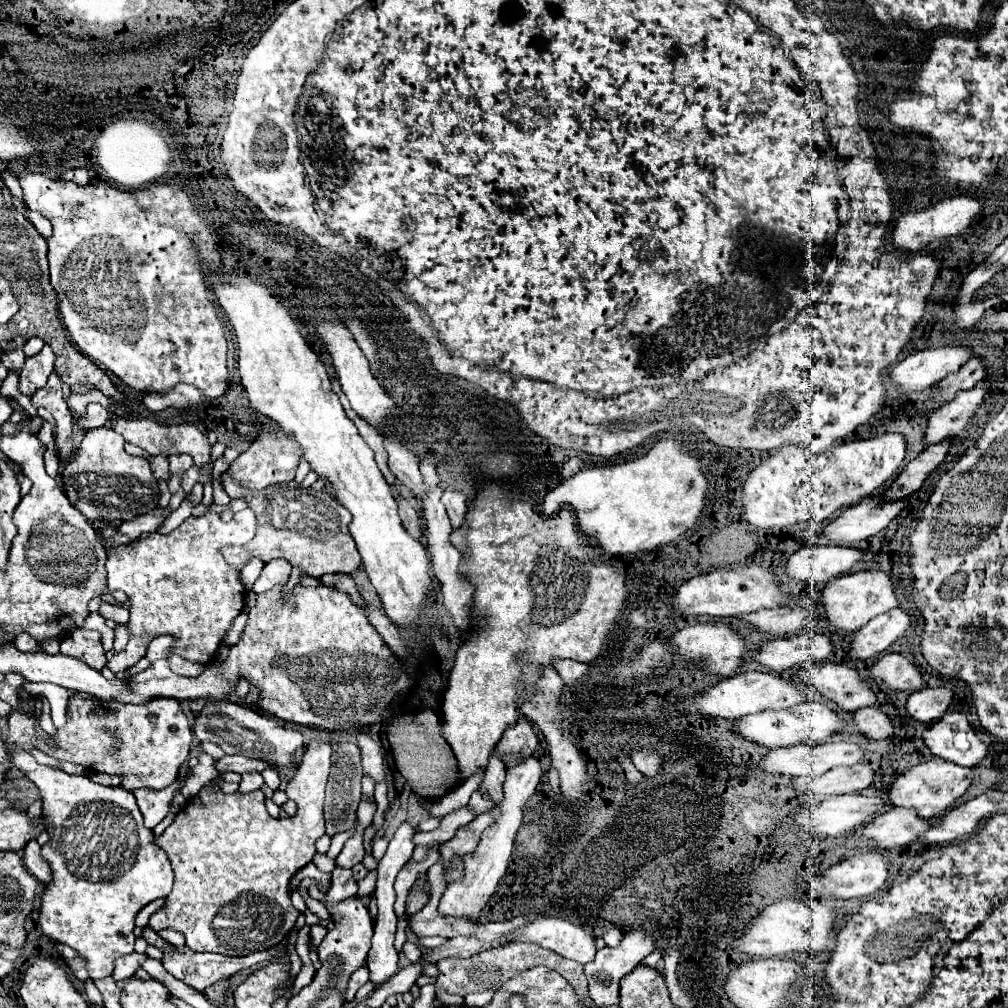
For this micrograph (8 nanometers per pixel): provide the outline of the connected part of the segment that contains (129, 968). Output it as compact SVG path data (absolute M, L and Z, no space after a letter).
M131 952L127 956L121 956L117 958L117 964L115 964L115 970L113 970L113 978L119 982L119 980L129 980L137 966L143 964L143 960L147 958L147 954L137 954L137 952Z

